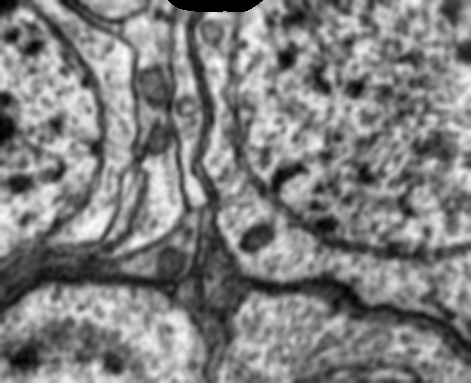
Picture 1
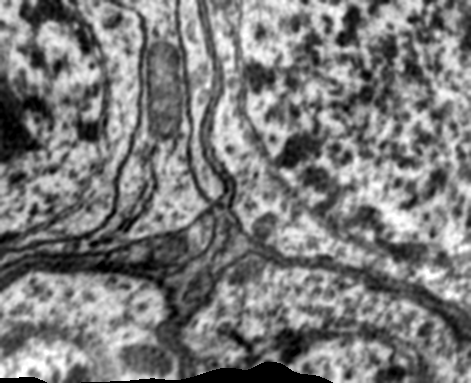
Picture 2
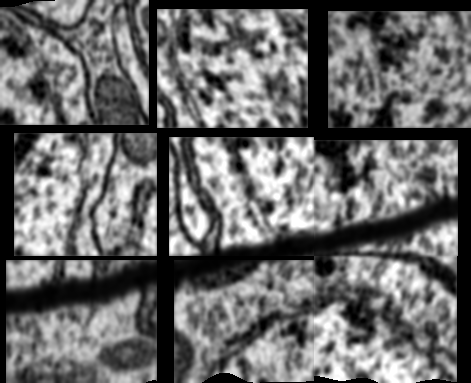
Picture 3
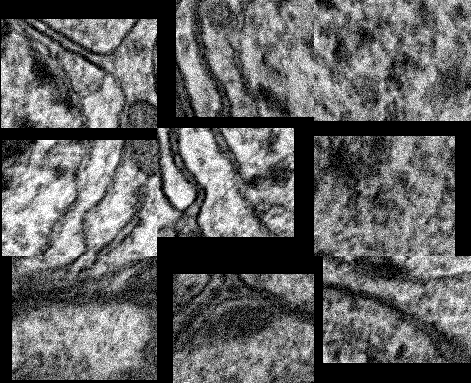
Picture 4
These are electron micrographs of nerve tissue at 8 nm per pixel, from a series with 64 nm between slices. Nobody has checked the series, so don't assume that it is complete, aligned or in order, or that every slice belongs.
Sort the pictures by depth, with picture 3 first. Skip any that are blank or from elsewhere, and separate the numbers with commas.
3, 4, 2, 1

